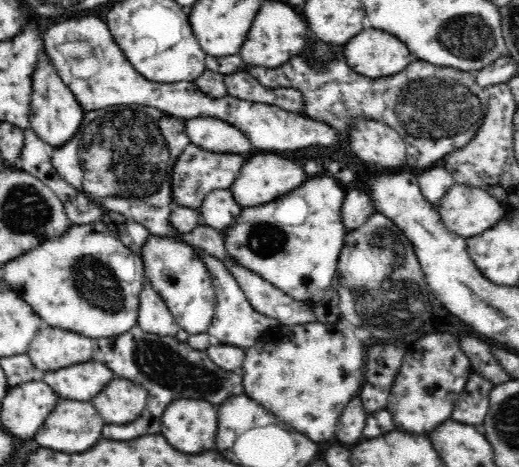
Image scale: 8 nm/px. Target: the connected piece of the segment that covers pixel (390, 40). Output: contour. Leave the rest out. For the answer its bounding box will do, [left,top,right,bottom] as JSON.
[340,27,418,79]

